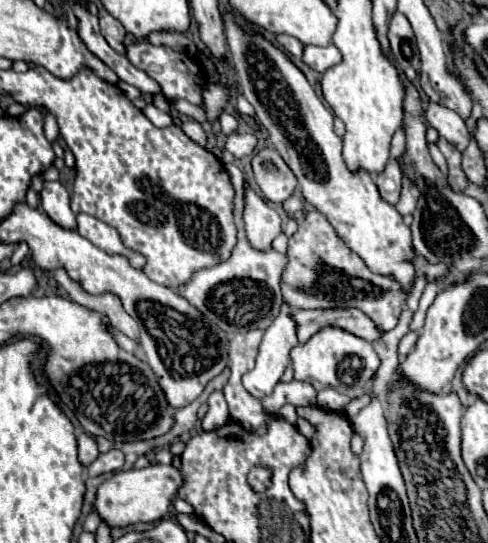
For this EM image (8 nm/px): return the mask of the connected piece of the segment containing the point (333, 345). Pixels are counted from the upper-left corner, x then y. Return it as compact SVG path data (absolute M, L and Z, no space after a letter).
M324 328L318 334L314 334L306 344L292 348L290 358L292 358L296 380L312 382L312 384L318 382L350 398L358 398L372 390L372 382L380 366L380 358L376 356L370 342L356 338L354 334L348 334L344 330L336 330L336 328Z

